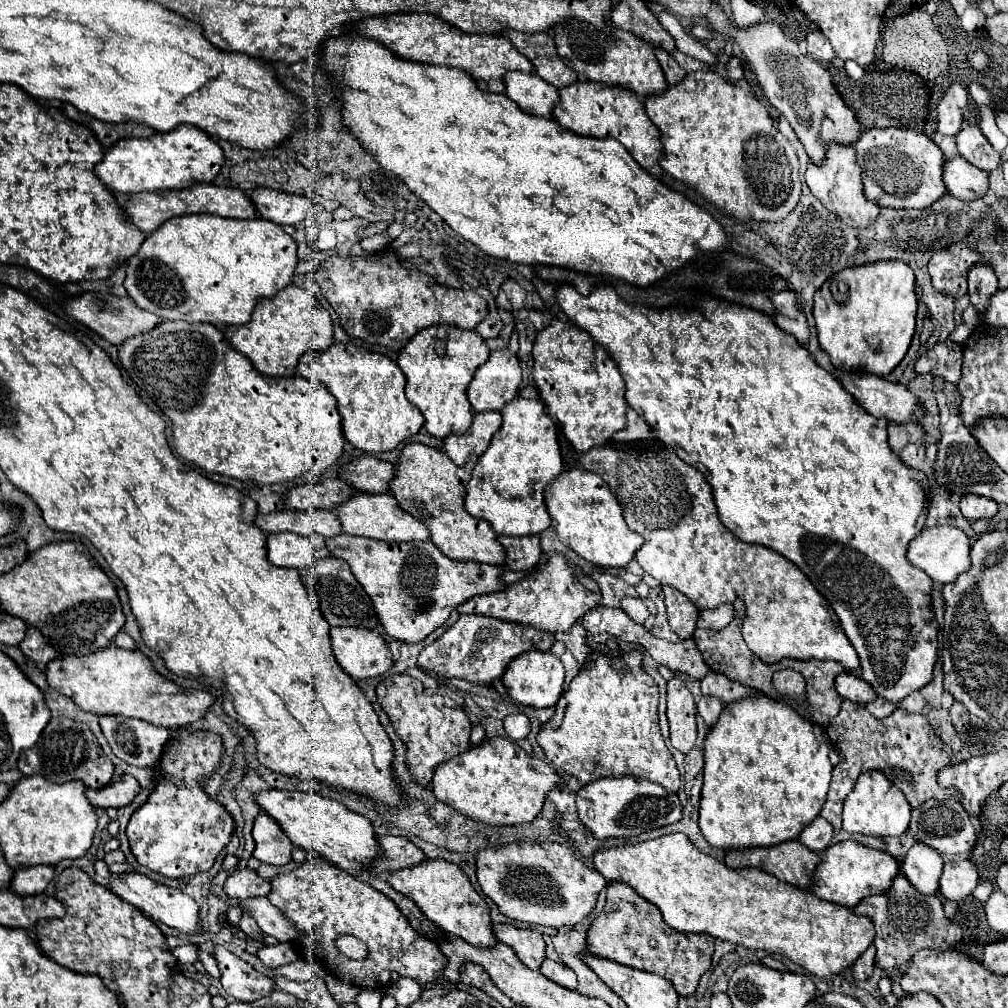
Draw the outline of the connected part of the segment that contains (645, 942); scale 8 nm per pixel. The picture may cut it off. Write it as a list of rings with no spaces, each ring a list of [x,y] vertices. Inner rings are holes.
[[[613,881],[607,885],[605,909],[597,915],[597,919],[591,923],[587,931],[587,951],[591,955],[609,959],[639,971],[657,973],[669,979],[681,997],[695,995],[701,975],[711,967],[713,951],[715,951],[713,941],[715,939],[709,935],[679,933],[671,929],[663,921],[661,911],[651,901],[643,899],[629,885],[619,881]],[[613,905],[617,905],[617,909]]]

